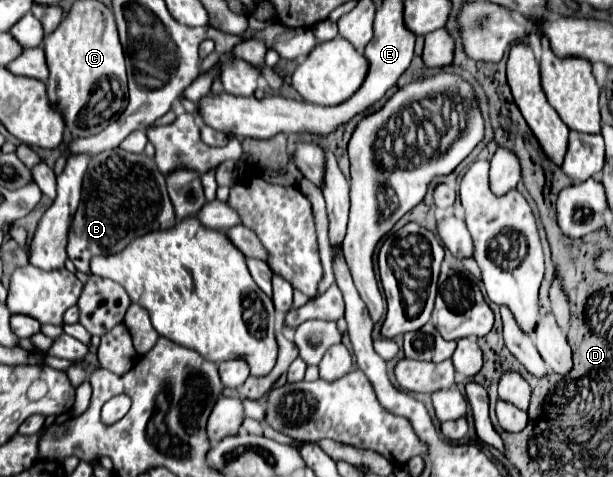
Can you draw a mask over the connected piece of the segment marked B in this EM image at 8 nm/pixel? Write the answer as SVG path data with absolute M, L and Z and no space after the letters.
M106 150L92 156L88 172L84 176L82 200L72 228L68 230L68 258L76 270L90 274L90 260L100 254L122 252L132 240L176 226L174 208L166 192L166 180L158 172L152 158L146 154L132 154L124 150Z

